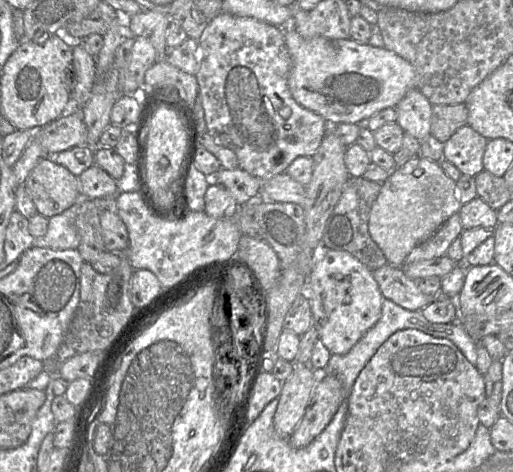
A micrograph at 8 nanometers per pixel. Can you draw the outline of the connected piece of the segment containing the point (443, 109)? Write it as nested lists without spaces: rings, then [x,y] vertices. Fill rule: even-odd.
[[[464,103],[432,106],[430,135],[443,144],[455,131],[468,125],[468,109]]]

